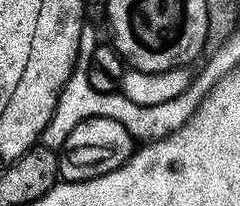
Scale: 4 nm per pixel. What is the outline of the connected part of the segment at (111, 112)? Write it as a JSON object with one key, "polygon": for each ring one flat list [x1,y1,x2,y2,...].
{"polygon":[[71,87,59,94,59,104,41,138,42,144,46,145,48,149,58,150,73,131,73,127,77,127,88,117,93,116,117,119,130,131,136,142,159,141,180,129,185,122,190,121,191,117,198,112,201,102,201,94,199,95,198,88,195,87,177,95,177,99,169,99,169,103,153,103,153,107,140,107,137,103,125,99,125,95,121,91,101,93,90,87,84,89,84,93,82,93,81,90]]}

